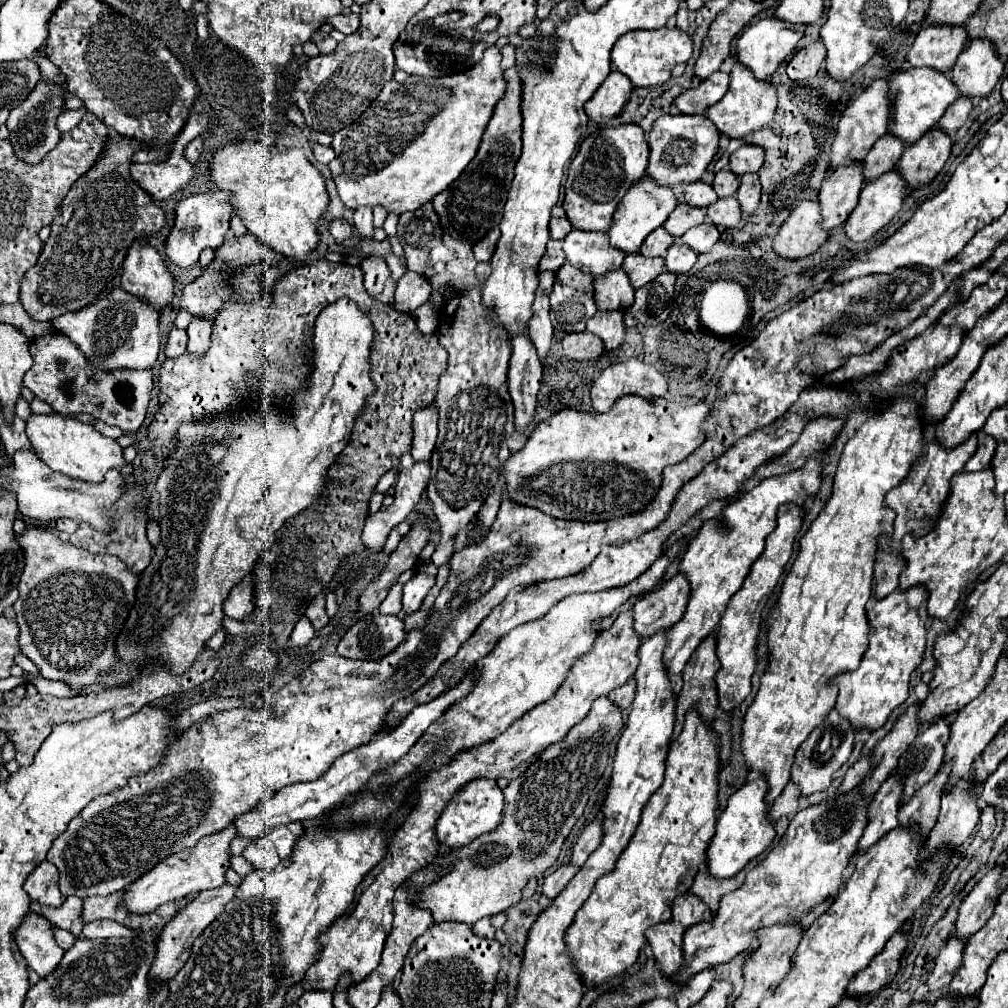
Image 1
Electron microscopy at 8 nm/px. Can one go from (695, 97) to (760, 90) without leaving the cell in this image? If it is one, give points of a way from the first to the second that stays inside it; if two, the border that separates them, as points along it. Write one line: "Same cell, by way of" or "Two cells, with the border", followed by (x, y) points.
Two cells, with the border (705, 115), (707, 108), (719, 102), (727, 93), (730, 74)

